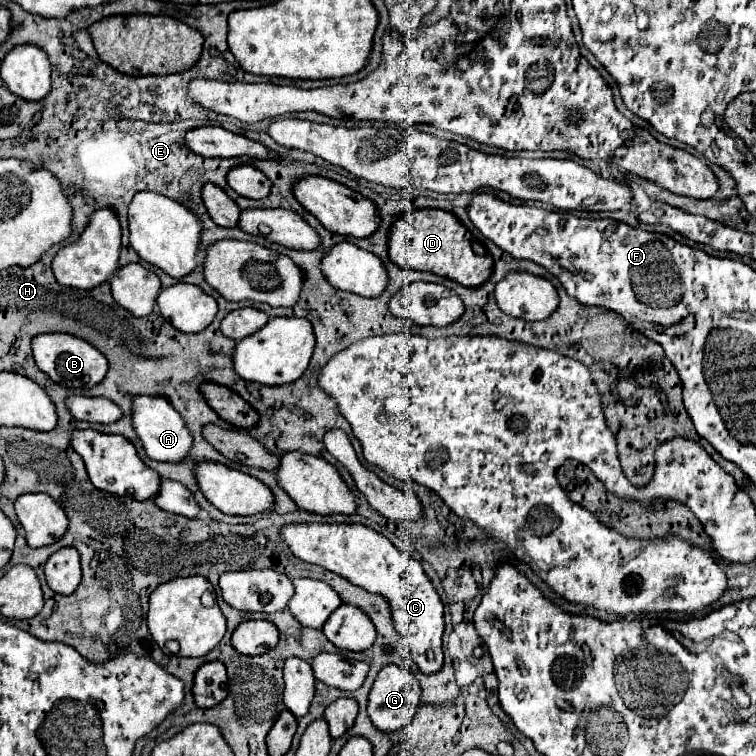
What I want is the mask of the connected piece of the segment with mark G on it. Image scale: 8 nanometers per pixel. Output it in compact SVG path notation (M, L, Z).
M385 665L379 671L379 675L369 691L369 719L383 733L405 729L411 723L411 719L419 707L419 697L421 697L421 687L413 673L409 673L407 669L397 667L397 665Z

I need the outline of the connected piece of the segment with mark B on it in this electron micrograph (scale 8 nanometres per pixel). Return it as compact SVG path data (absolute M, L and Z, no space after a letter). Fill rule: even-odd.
M49 333L49 335L39 335L33 339L33 357L39 369L53 379L55 383L69 387L69 389L91 389L103 381L103 377L109 371L107 357L99 353L93 345L87 341L67 335L67 333Z

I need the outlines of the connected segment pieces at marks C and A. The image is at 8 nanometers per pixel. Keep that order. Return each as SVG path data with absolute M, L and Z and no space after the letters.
M287 525L281 529L281 535L297 559L321 565L349 579L353 585L385 597L393 615L395 629L409 645L421 673L433 675L441 671L445 657L441 647L445 631L443 603L419 561L403 555L387 537L375 533L365 525Z
M135 397L133 427L139 435L139 439L143 441L147 455L155 461L179 463L189 455L189 451L193 447L193 435L185 423L185 419L163 397Z

